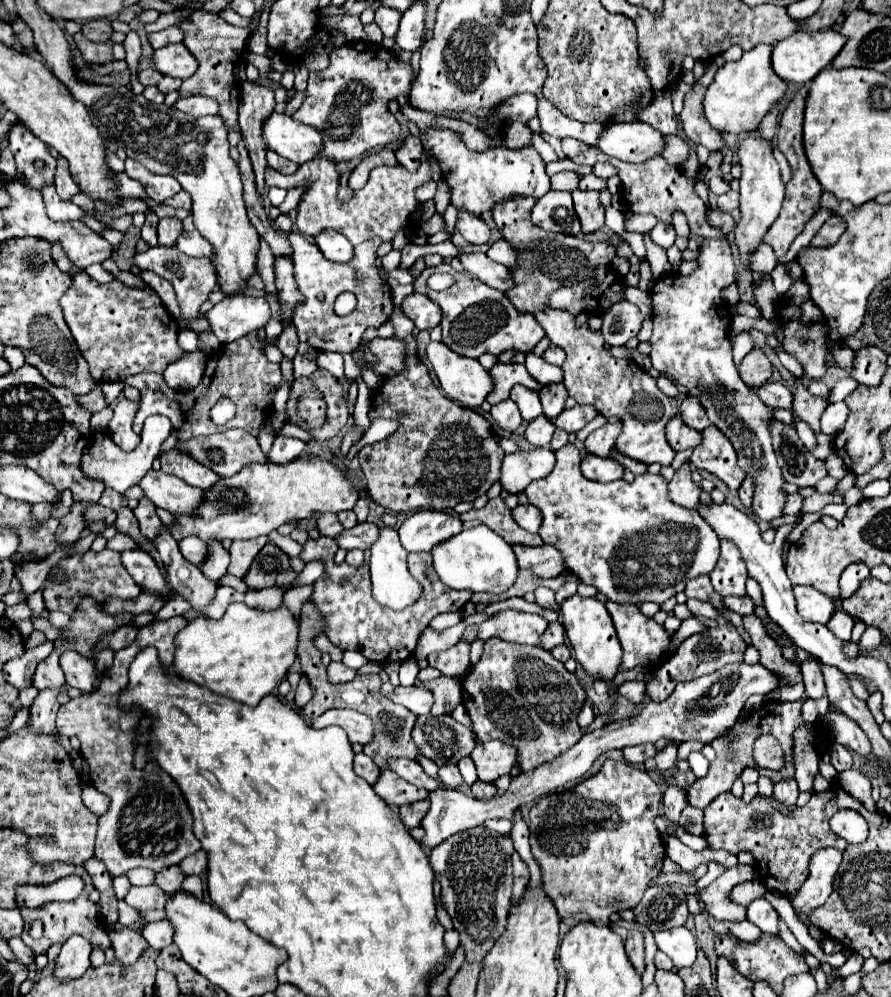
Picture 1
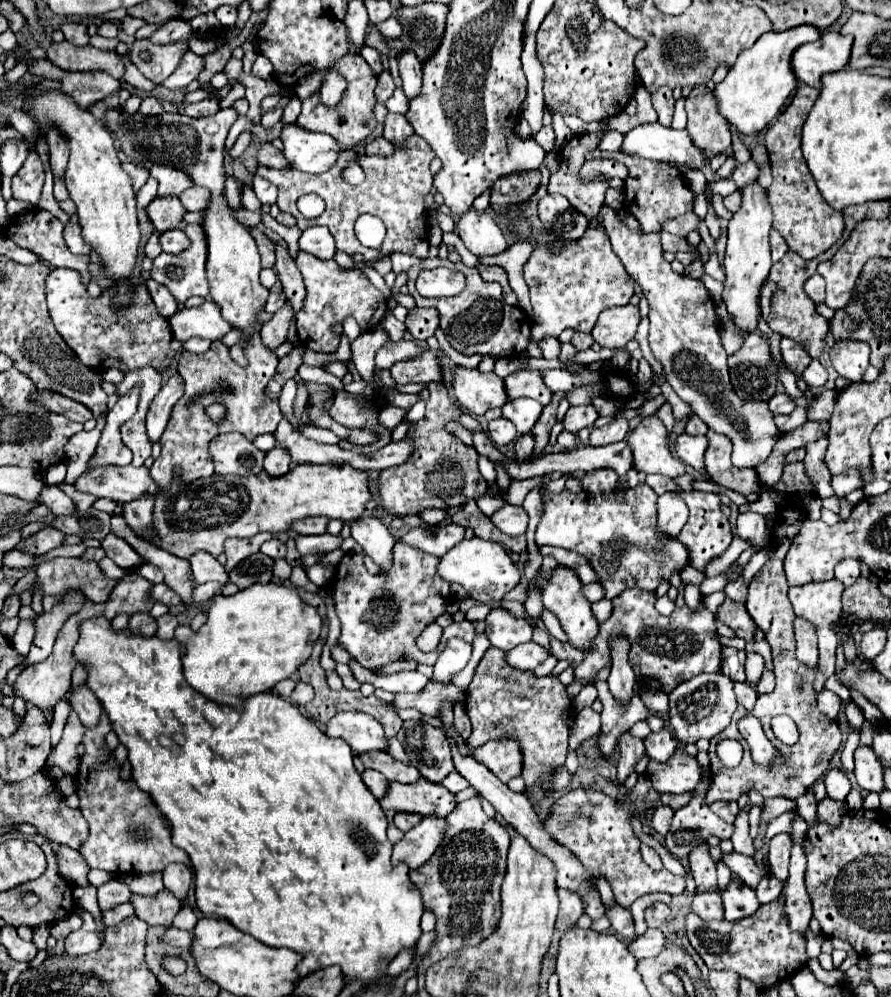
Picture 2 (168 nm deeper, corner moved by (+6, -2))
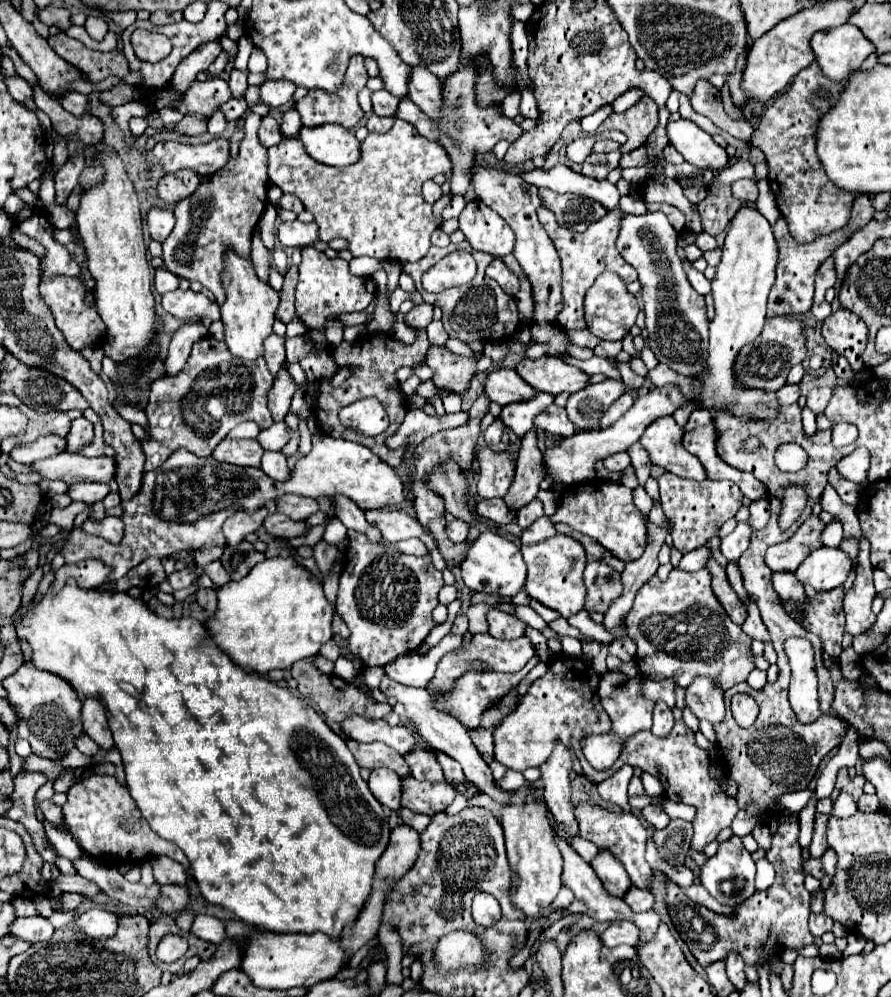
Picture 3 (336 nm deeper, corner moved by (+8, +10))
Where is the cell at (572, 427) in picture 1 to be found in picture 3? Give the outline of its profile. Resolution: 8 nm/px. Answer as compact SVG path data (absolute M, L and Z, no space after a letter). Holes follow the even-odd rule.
M606 379L602 383L588 385L584 391L570 395L566 411L576 429L596 429L604 411L624 393L624 383L618 379Z

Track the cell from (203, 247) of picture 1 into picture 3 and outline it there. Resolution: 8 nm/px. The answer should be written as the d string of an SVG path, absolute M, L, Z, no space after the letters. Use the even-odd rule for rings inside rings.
M152 207L146 215L146 221L148 221L150 237L160 243L170 235L174 227L174 215L170 209L164 209L164 207Z

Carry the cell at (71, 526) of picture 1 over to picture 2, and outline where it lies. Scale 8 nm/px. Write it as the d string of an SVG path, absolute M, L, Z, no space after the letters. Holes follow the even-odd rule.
M52 525L40 529L38 533L34 533L30 539L20 541L18 549L28 551L28 553L48 553L50 549L56 549L64 543L64 533Z

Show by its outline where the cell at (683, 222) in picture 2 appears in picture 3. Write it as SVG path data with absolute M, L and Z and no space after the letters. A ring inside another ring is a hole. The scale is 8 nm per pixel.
M648 203L646 207L648 207L648 211L662 211L662 213L666 213L668 221L672 223L672 227L676 231L684 229L684 215L680 211L676 211L672 205L666 205L666 203Z

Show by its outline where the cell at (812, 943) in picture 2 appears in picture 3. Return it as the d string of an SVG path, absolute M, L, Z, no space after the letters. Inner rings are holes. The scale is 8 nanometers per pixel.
M813 791L810 801L808 801L806 807L804 807L804 809L802 809L802 811L799 812L800 834L798 842L802 849L809 849L813 835L815 813L816 813L815 792Z

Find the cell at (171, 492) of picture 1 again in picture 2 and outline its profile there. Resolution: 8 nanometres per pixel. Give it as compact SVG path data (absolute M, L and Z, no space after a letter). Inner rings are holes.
M144 465L96 467L94 471L80 475L76 487L80 491L92 493L96 497L114 499L118 503L136 501L146 495L158 495L158 485L152 481L152 475Z

